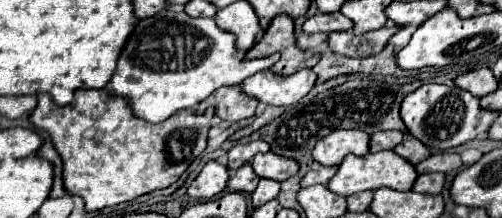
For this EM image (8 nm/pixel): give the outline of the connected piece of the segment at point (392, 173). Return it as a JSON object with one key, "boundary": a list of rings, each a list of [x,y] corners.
{"boundary":[[[392,150],[366,154],[366,156],[350,154],[338,166],[338,172],[334,174],[334,178],[328,182],[328,190],[338,194],[338,196],[350,196],[350,194],[358,194],[358,192],[364,192],[364,190],[378,190],[382,186],[406,192],[406,190],[412,188],[416,176],[418,174],[416,174],[414,166],[408,164],[404,158],[398,158],[398,154],[394,154]]]}

